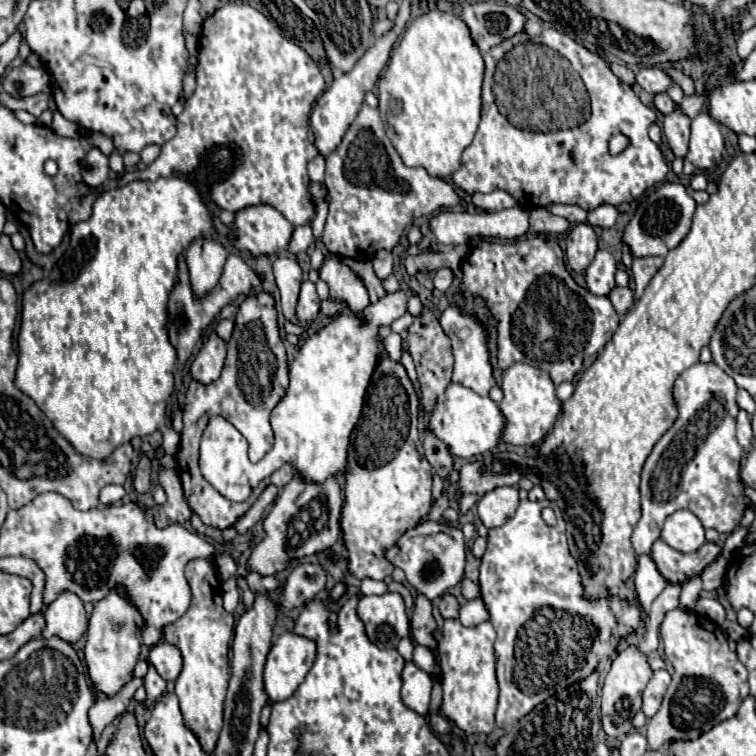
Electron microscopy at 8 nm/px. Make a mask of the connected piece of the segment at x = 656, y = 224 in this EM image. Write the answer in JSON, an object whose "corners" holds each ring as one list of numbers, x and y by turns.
{"corners":[[665,184,661,188,653,188,649,194,645,194,645,198,637,200,635,214,625,228,623,240,629,244,633,256,665,256,689,234,693,214,695,202,681,184]]}

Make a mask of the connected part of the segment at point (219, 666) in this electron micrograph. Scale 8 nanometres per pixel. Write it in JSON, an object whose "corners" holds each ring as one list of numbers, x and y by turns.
{"corners":[[191,560,187,564,187,568,185,568,185,578,189,580,189,588,191,588,191,594,193,594,191,596,191,606,179,620,175,620,171,626,163,628,163,640,169,642,169,644,175,644,181,650,183,670,181,670,179,678,175,680,175,694,179,696,185,724,199,736,203,750,207,754,211,754,215,750,215,742,217,742,217,736,219,736,219,730,221,730,221,722,223,722,223,700,225,700,227,682,229,682,229,656,227,654,229,654,229,642,233,638,235,620,223,608,221,582,215,576,213,560]]}

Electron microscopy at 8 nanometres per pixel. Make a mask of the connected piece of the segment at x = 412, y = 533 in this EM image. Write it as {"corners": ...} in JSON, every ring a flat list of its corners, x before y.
{"corners":[[421,522,413,530,407,530,395,546,385,552,385,558,395,566,401,568,407,576,407,582,413,586,417,594,435,600,443,596,449,588,457,586,463,580,465,568,465,538,461,528,453,528,445,522]]}

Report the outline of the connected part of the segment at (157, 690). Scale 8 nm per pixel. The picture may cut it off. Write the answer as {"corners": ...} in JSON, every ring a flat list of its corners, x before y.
{"corners":[[149,666,149,672,145,676,145,690,147,690,147,698,143,704,147,706,147,712,151,712,155,702,165,694,165,680,153,670,153,666]]}

